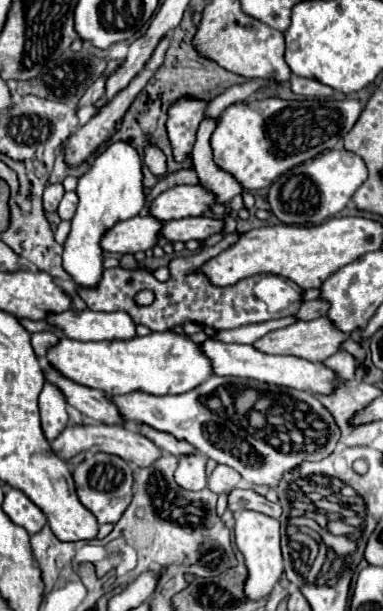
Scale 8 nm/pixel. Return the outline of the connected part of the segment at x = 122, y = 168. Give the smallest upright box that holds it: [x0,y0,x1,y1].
[63,141,145,287]

